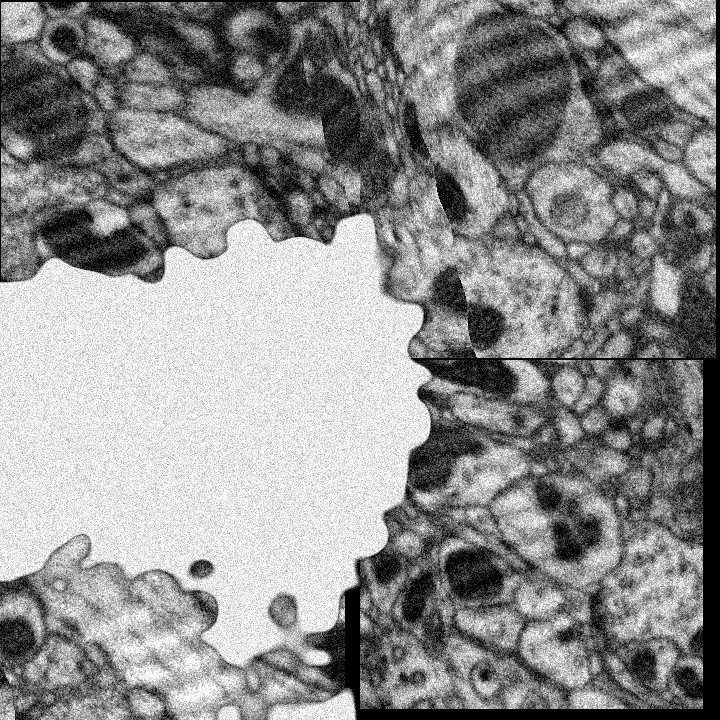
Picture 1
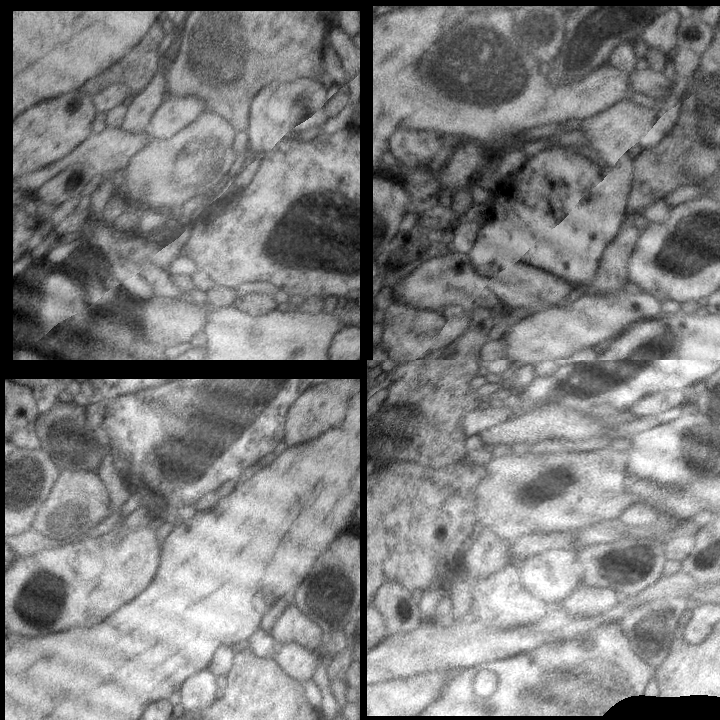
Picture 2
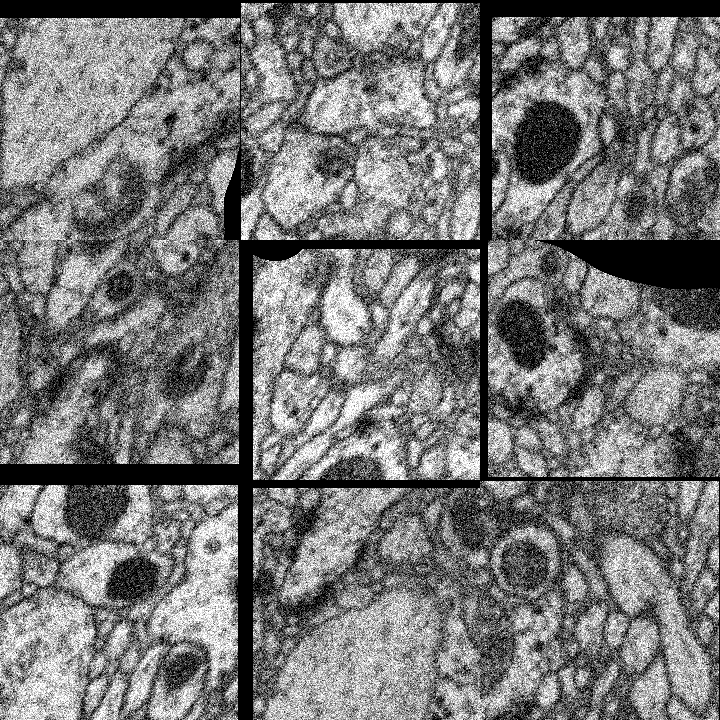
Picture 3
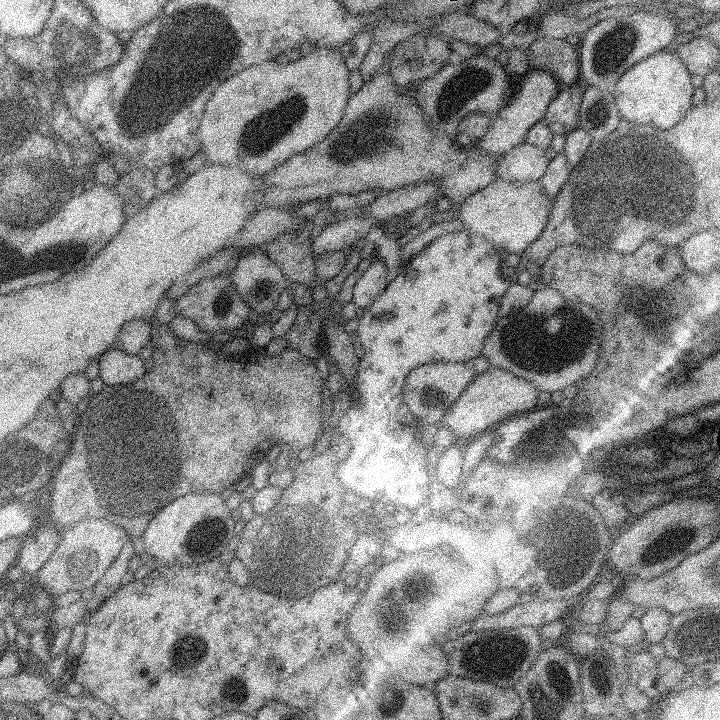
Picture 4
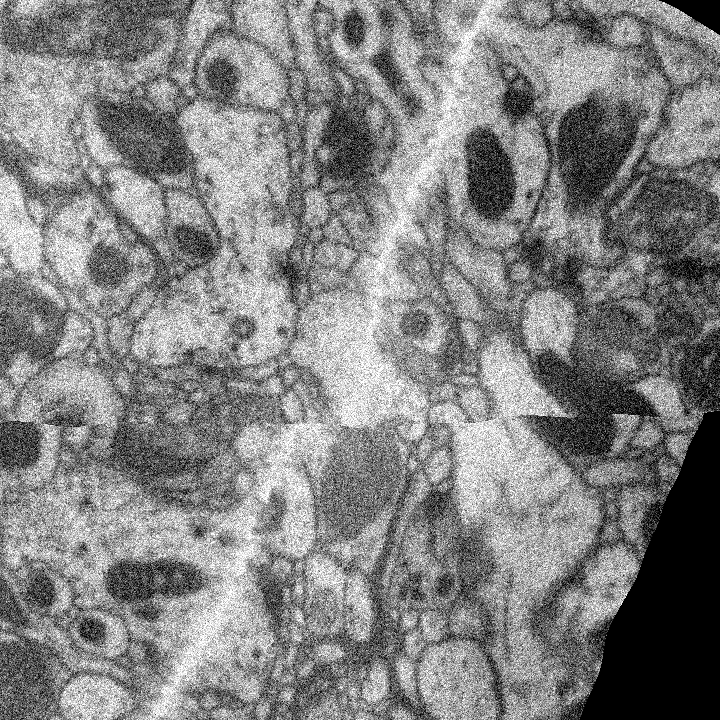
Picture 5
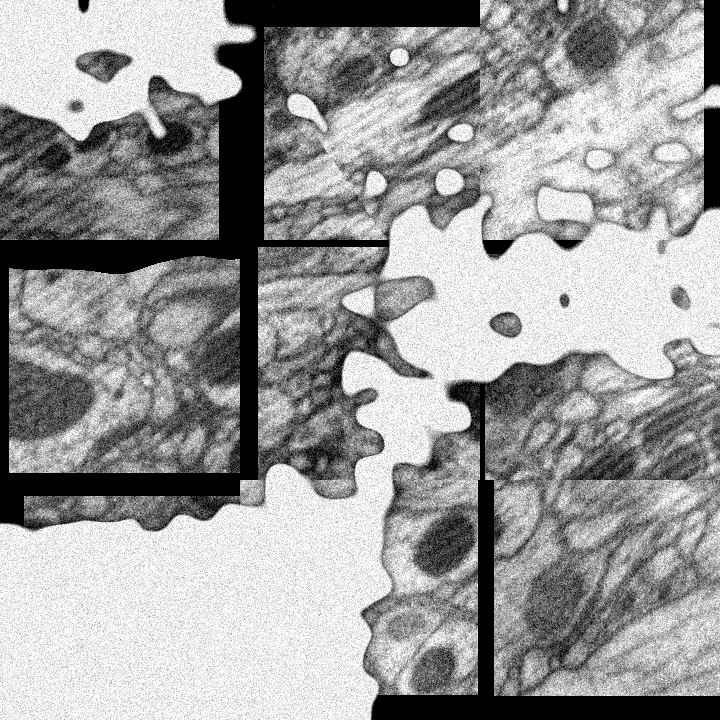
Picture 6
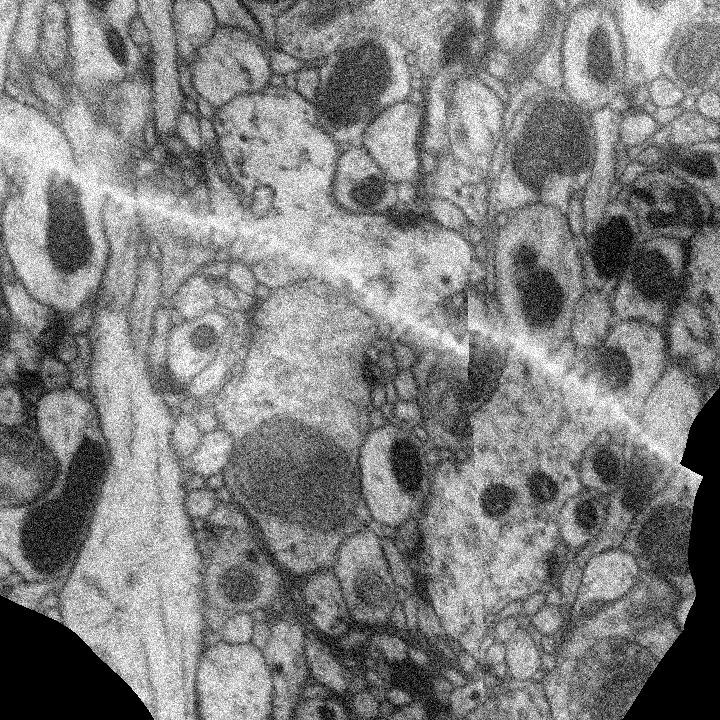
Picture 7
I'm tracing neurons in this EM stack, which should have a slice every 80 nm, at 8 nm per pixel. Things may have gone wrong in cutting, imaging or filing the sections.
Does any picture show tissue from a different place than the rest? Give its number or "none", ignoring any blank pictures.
3

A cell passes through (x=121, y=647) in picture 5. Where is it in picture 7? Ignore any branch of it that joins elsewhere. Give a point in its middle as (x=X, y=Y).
(x=583, y=517)

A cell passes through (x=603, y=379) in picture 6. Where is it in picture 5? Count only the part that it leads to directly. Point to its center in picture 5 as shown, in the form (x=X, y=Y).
(x=236, y=71)

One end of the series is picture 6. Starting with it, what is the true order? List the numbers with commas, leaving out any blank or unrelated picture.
6, 2, 1, 4, 7, 5

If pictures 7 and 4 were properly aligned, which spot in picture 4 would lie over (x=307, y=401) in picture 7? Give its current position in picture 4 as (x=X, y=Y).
(x=202, y=425)

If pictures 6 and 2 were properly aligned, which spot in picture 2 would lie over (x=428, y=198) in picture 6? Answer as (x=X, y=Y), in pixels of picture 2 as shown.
(x=589, y=284)

